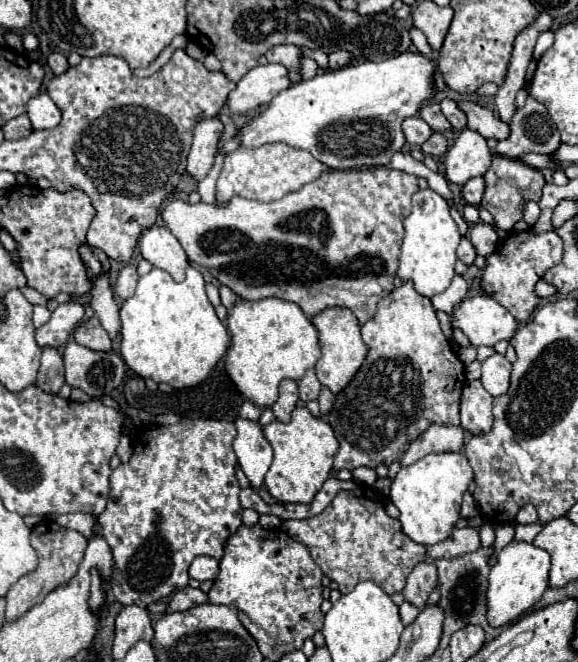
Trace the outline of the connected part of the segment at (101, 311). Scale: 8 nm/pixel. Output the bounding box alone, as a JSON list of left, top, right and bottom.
[80,245,120,339]

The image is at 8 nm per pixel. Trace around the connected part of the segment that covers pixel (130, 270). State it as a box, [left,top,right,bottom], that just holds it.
[114,265,138,299]

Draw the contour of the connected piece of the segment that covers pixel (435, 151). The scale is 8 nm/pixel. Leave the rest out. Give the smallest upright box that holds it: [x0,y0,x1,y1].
[422,133,448,157]

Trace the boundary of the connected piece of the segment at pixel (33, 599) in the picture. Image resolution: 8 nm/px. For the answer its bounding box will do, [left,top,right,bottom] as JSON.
[6,519,88,621]

